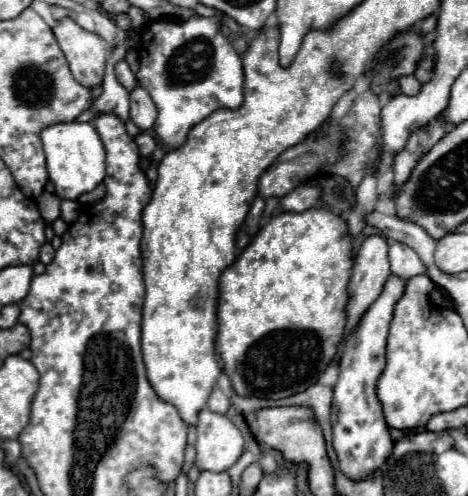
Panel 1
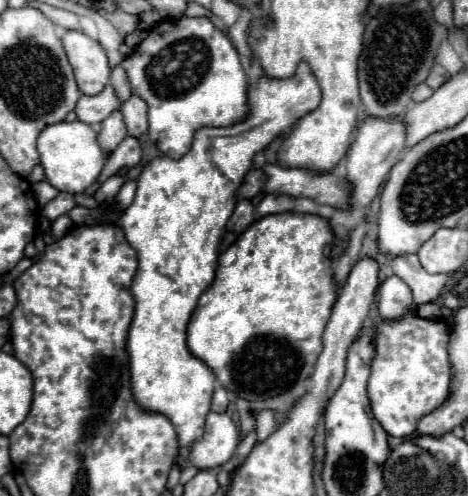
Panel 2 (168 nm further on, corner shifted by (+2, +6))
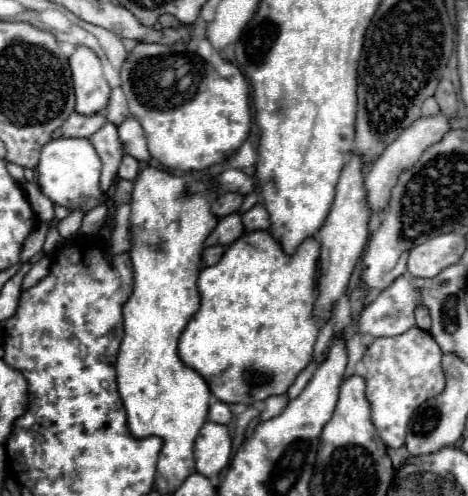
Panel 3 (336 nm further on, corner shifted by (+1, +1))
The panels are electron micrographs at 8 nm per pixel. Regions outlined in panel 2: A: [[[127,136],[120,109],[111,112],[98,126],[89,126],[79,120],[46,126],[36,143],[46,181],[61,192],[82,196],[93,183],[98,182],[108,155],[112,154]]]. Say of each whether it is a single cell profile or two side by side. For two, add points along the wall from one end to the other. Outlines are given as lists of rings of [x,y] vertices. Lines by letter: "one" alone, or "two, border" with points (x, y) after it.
A: two, border (97, 126), (95, 129), (97, 144), (107, 155)

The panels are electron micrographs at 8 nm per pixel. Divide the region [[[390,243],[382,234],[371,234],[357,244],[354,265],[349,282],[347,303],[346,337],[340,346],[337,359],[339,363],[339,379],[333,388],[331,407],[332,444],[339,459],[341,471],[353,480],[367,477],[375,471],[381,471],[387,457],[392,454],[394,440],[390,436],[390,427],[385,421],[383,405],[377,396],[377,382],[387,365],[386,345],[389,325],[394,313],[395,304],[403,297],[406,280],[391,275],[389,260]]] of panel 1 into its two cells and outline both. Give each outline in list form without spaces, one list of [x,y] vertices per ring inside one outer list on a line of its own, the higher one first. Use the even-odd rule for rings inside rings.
[[[371,234],[367,238],[363,237],[362,241],[357,244],[351,280],[348,287],[349,300],[346,308],[346,335],[357,326],[357,323],[361,320],[361,316],[371,307],[371,304],[375,303],[375,300],[377,300],[377,297],[383,291],[383,286],[391,275],[389,248],[389,240],[383,237],[382,234]]]
[[[392,274],[383,286],[383,291],[374,304],[363,313],[357,326],[346,335],[340,346],[337,359],[339,363],[339,379],[333,388],[333,400],[331,407],[332,444],[339,459],[341,471],[353,480],[367,477],[375,471],[381,471],[386,463],[387,457],[392,454],[394,440],[390,436],[390,427],[385,421],[383,405],[377,396],[377,382],[383,374],[387,365],[386,345],[389,334],[389,325],[394,313],[395,304],[403,297],[406,280]]]

